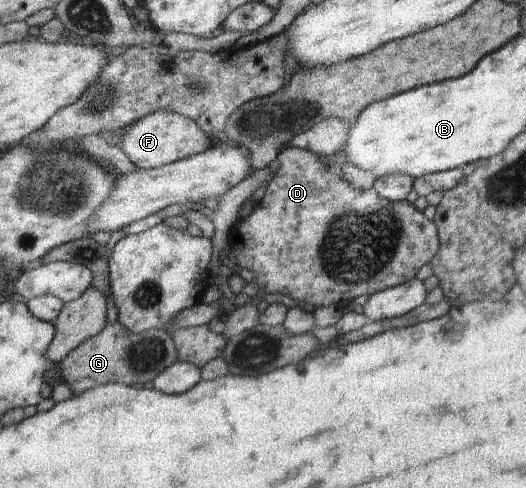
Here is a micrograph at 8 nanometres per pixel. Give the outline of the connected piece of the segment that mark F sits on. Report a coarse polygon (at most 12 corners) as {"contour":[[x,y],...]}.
{"contour":[[163,110],[129,126],[121,148],[151,169],[214,145],[198,122]]}

